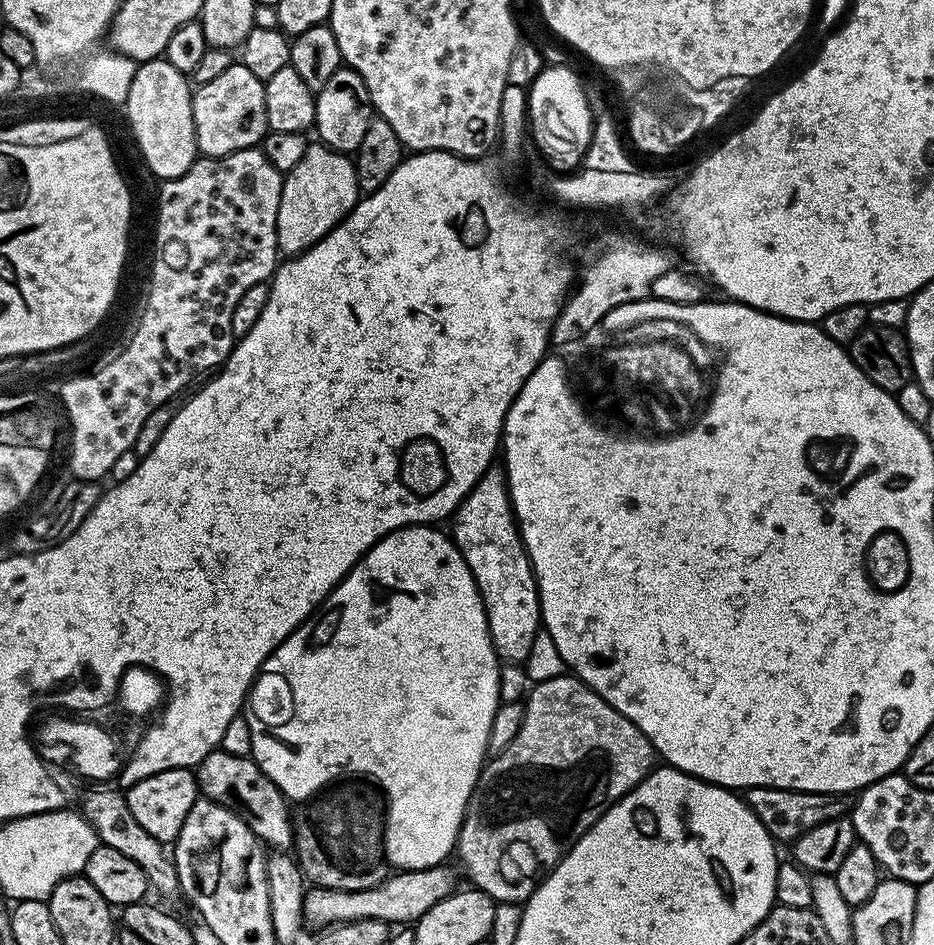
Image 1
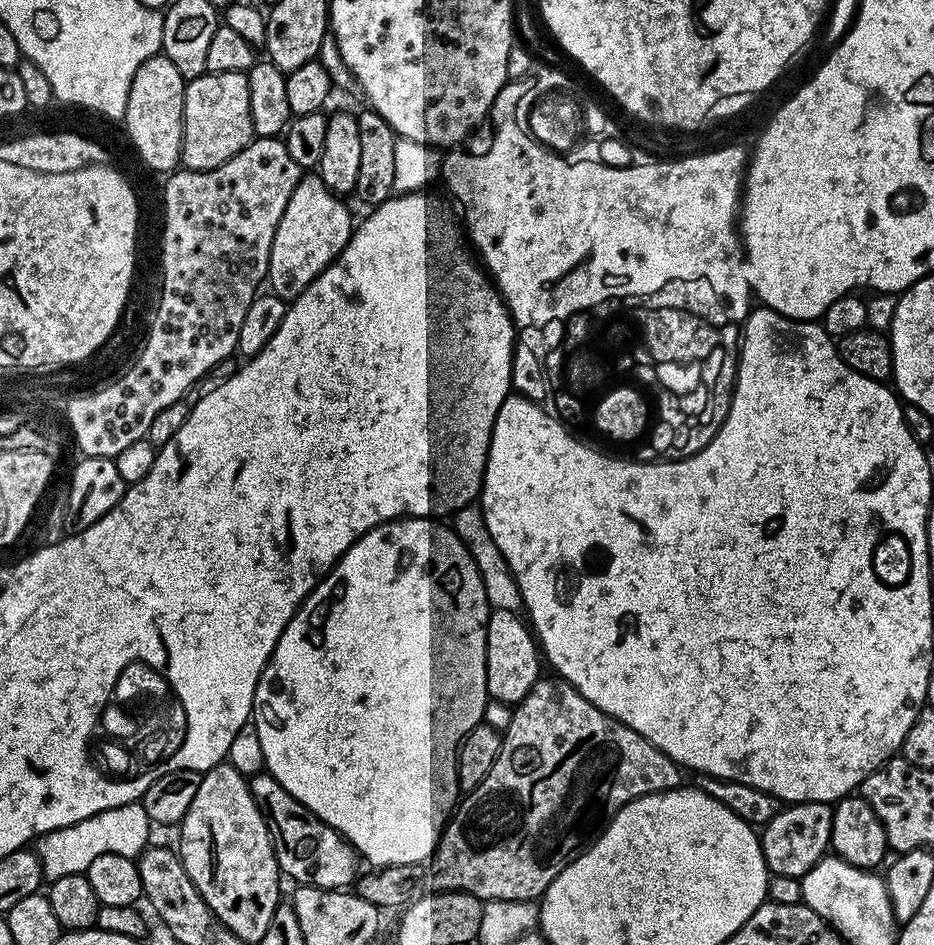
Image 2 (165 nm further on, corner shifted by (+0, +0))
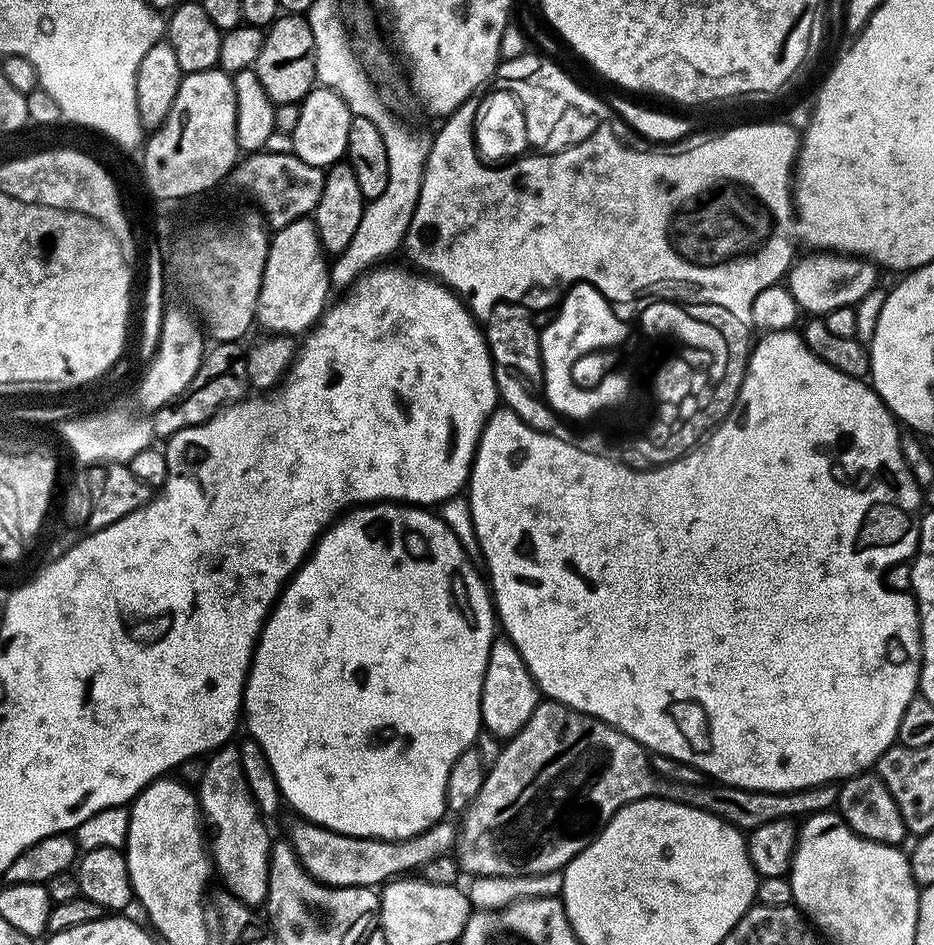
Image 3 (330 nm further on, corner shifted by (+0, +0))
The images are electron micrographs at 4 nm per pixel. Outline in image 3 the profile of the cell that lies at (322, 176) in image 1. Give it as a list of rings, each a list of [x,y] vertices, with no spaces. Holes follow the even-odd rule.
[[[311,219],[295,220],[271,233],[255,319],[259,327],[260,324],[264,327],[265,333],[286,336],[304,334],[324,315],[330,293],[330,264],[324,259],[326,253],[320,246],[320,235]]]

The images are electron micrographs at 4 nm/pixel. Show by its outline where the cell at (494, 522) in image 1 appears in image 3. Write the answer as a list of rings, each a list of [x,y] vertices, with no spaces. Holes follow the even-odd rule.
[[[507,638],[493,639],[480,695],[480,718],[483,731],[507,742],[511,736],[518,734],[518,730],[522,730],[522,726],[526,726],[526,722],[530,722],[530,714],[534,714],[541,699],[542,693],[536,687],[536,680],[530,674],[522,654],[518,654],[514,642]]]

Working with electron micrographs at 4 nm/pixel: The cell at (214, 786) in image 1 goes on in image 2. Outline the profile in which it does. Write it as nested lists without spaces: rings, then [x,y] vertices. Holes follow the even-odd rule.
[[[271,774],[251,777],[252,796],[268,824],[269,838],[281,873],[300,886],[344,890],[357,879],[358,853],[347,839],[339,836],[331,824],[317,818],[306,805],[298,802]]]

